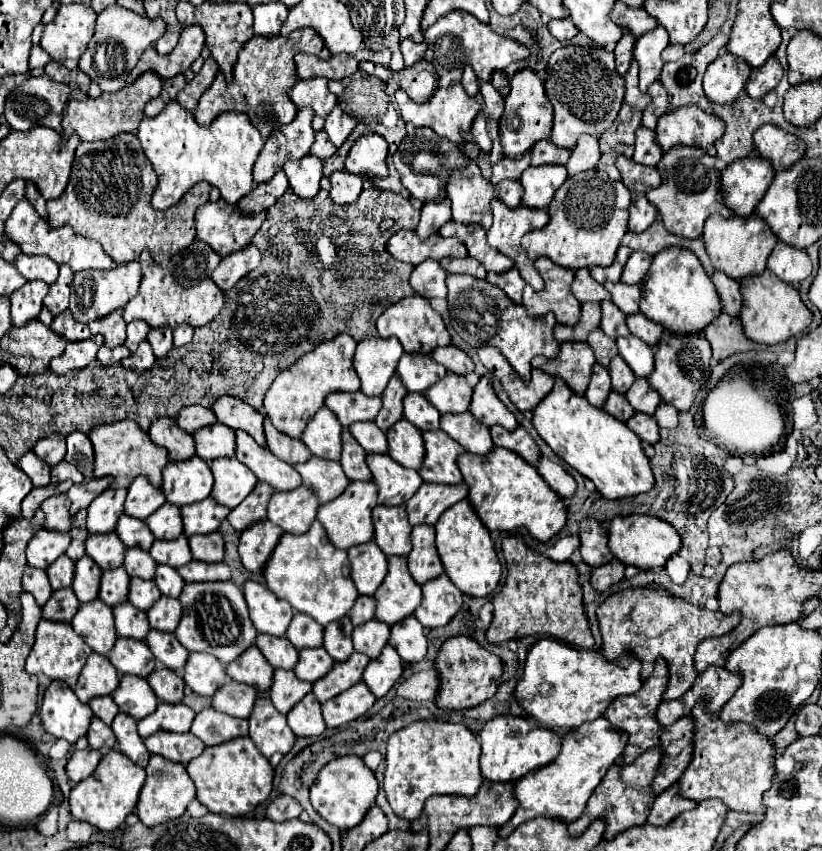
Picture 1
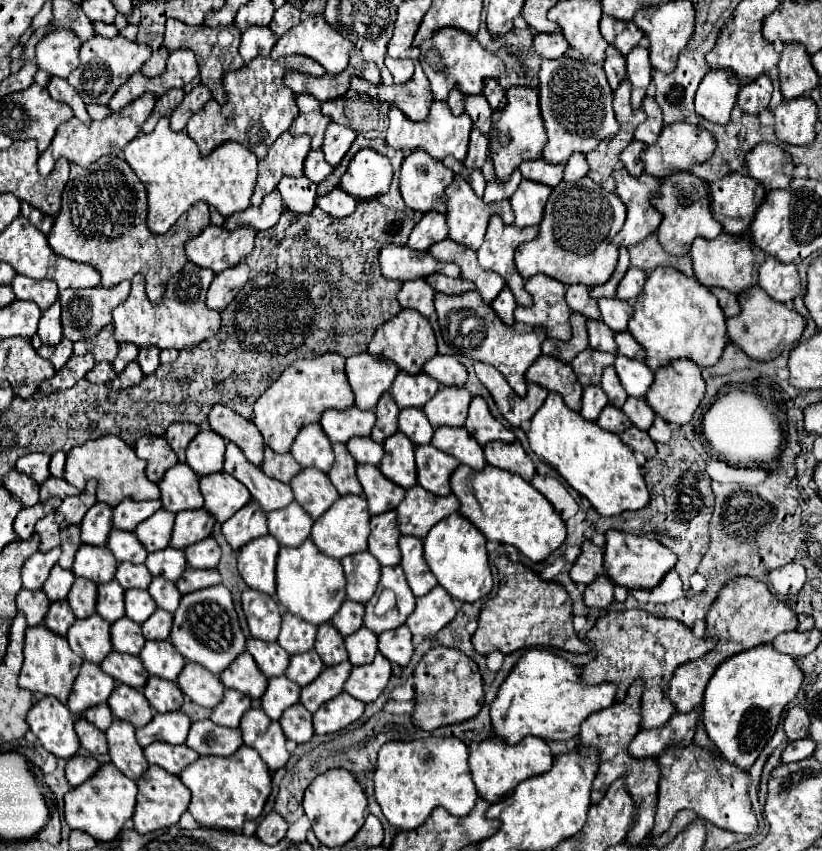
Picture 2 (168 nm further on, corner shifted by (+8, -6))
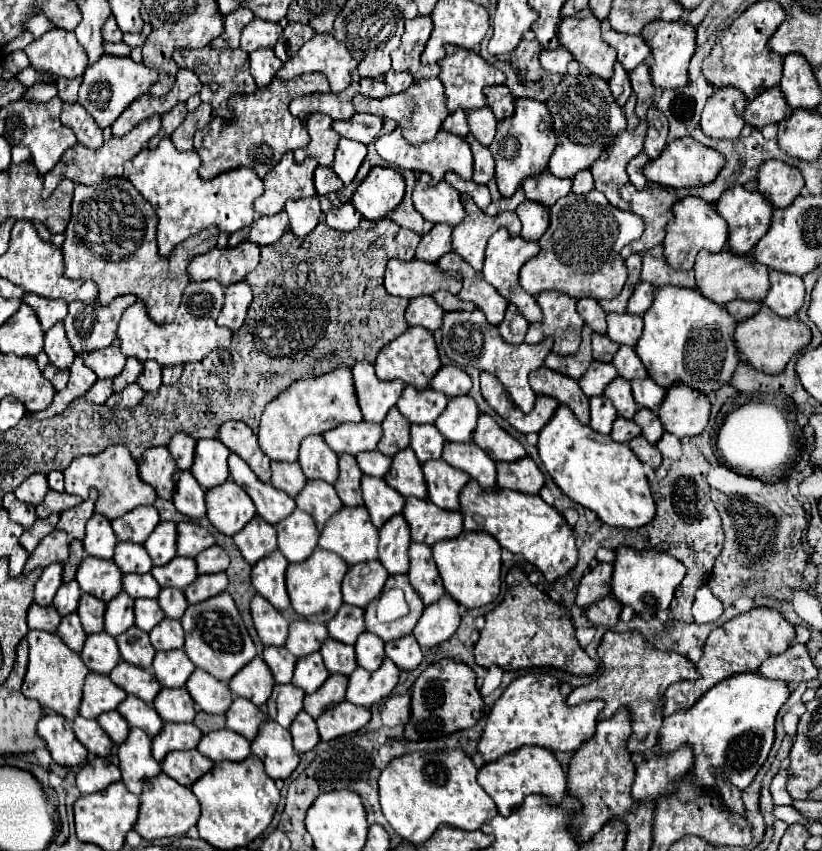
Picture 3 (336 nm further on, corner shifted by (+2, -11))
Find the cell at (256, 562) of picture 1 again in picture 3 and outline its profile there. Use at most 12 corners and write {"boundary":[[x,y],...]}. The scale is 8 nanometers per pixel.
{"boundary":[[277,550],[251,570],[255,590],[279,612],[289,608],[285,556]]}

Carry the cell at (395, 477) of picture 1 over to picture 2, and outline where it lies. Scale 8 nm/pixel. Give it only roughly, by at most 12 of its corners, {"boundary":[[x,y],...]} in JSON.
{"boundary":[[357,465],[371,515],[397,509],[405,489],[375,465]]}

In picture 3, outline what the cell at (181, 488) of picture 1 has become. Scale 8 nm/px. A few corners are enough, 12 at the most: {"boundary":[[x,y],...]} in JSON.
{"boundary":[[189,470],[173,476],[175,508],[191,520],[205,516],[205,492]]}

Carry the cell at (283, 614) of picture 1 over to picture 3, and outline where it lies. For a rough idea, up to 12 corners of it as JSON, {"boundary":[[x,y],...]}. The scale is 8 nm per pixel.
{"boundary":[[259,594],[251,616],[265,646],[283,646],[289,622]]}

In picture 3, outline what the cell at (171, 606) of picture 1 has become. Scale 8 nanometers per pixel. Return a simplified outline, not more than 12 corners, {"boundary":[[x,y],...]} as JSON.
{"boundary":[[165,618],[149,632],[157,652],[183,648],[179,620]]}

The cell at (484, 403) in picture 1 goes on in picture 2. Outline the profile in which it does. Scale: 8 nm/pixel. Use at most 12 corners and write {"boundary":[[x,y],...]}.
{"boundary":[[481,395],[469,405],[465,427],[481,445],[515,441]]}

